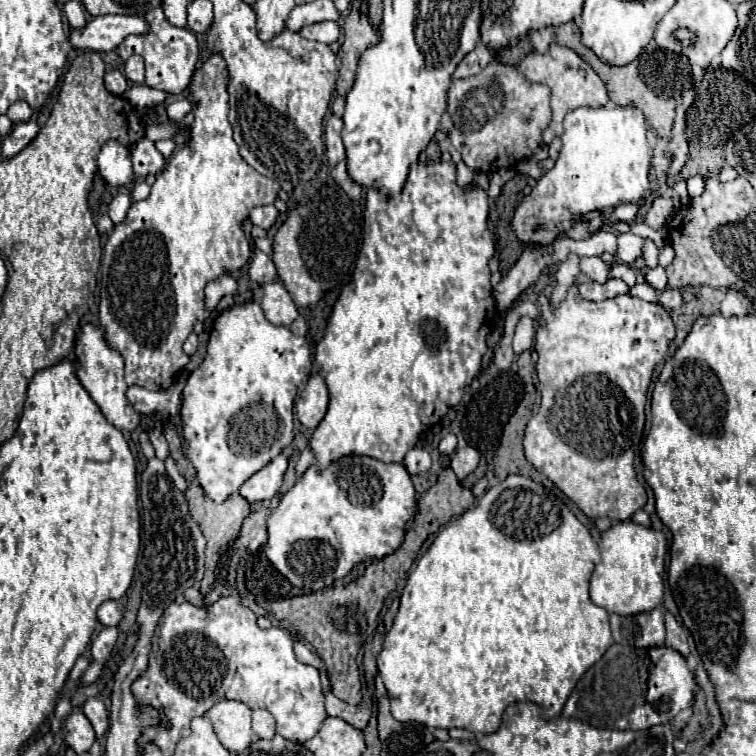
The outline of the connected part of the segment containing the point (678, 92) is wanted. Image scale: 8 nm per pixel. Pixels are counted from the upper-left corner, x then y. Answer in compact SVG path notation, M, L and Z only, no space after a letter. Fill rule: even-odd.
M573 21L557 27L557 43L573 49L577 55L581 55L591 65L591 69L607 85L609 99L615 105L641 109L643 115L645 115L645 121L649 123L649 127L659 137L667 139L667 133L671 131L671 127L675 123L675 111L681 105L683 83L689 77L689 61L683 55L677 55L677 53L671 53L671 51L663 51L663 49L655 49L655 51L645 51L645 57L641 57L641 61L635 59L629 65L611 67L611 65L601 63L601 59L589 47L585 47L581 43L581 31L577 29L577 25ZM643 59L645 59L645 63L643 63ZM639 65L641 65L641 71L639 71ZM643 67L645 67L645 77L643 77Z

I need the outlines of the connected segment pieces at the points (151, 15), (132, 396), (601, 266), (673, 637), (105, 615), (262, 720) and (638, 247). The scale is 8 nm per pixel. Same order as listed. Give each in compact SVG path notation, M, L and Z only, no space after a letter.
M157 7L153 11L147 11L143 19L149 23L149 31L145 35L129 35L125 41L117 47L119 57L126 61L131 55L143 55L145 59L145 83L155 89L163 89L169 93L183 93L185 87L191 83L191 75L195 71L197 63L197 39L189 29L175 27L167 21L163 7Z
M176 379L168 389L160 392L149 391L145 387L129 387L127 399L139 413L145 415L160 413L166 418L173 419L179 416L178 407L181 404L184 385L184 379Z
M581 257L581 271L595 283L609 281L609 265L601 257Z
M665 611L665 629L667 629L667 647L673 647L675 651L679 651L683 657L689 655L689 645L681 624L669 611Z
M105 601L105 603L101 603L101 607L99 607L99 611L97 611L97 619L105 625L105 627L115 627L115 625L119 625L119 621L121 621L121 617L123 617L123 609L121 609L121 605L117 603L117 601Z
M267 709L253 711L253 731L261 739L271 739L275 735L275 719Z
M621 233L617 237L619 241L619 249L617 249L617 259L623 263L633 263L637 257L643 255L643 245L645 239L633 235L633 233Z

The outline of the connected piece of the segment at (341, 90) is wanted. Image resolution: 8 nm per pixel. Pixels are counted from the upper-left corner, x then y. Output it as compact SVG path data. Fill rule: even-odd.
M359 11L349 13L343 25L343 31L345 31L345 41L341 45L341 51L345 55L341 55L341 69L339 69L339 79L337 79L337 93L341 97L347 95L355 83L355 71L357 71L361 53L377 45L379 41L369 19L361 15Z

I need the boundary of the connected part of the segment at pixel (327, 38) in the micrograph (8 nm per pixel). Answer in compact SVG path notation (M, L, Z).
M333 21L313 23L313 25L307 25L299 31L299 35L303 35L305 39L313 39L313 41L321 41L321 43L333 43L339 39L339 34L339 25Z

